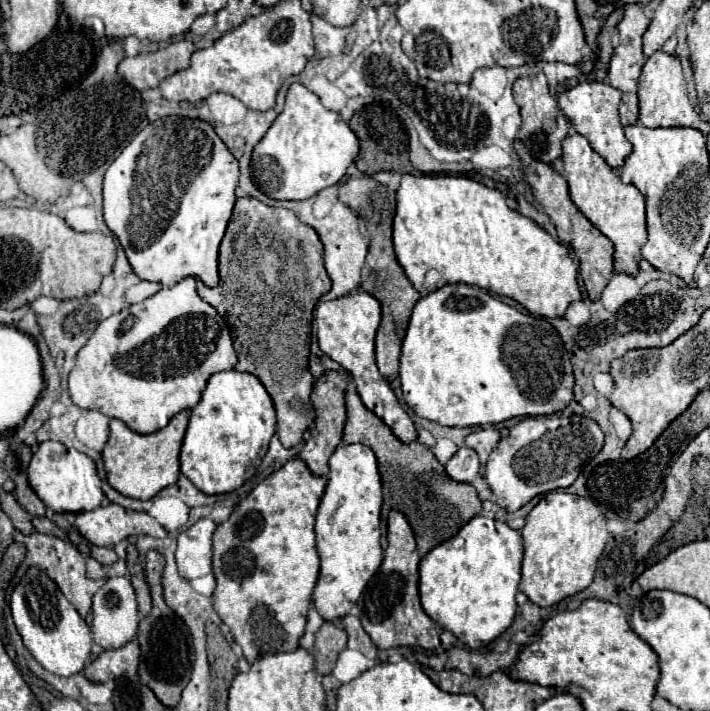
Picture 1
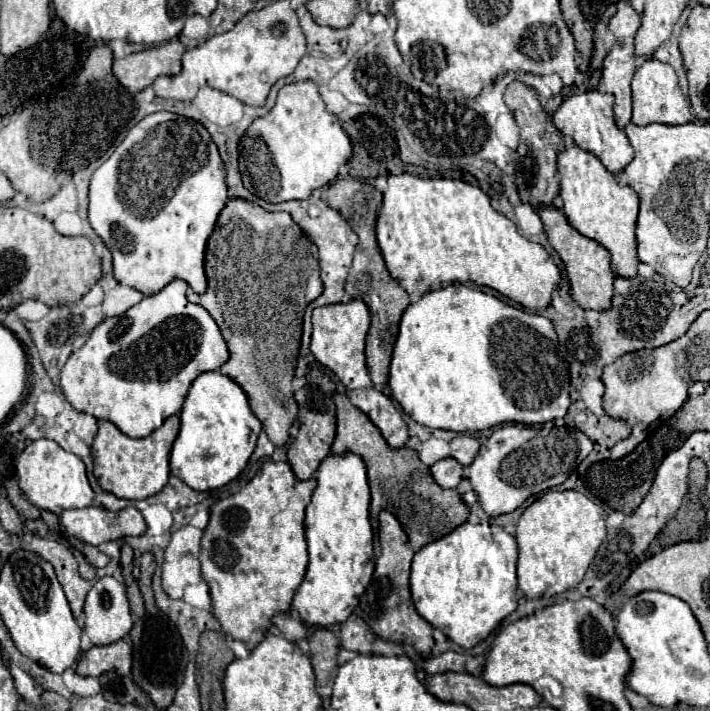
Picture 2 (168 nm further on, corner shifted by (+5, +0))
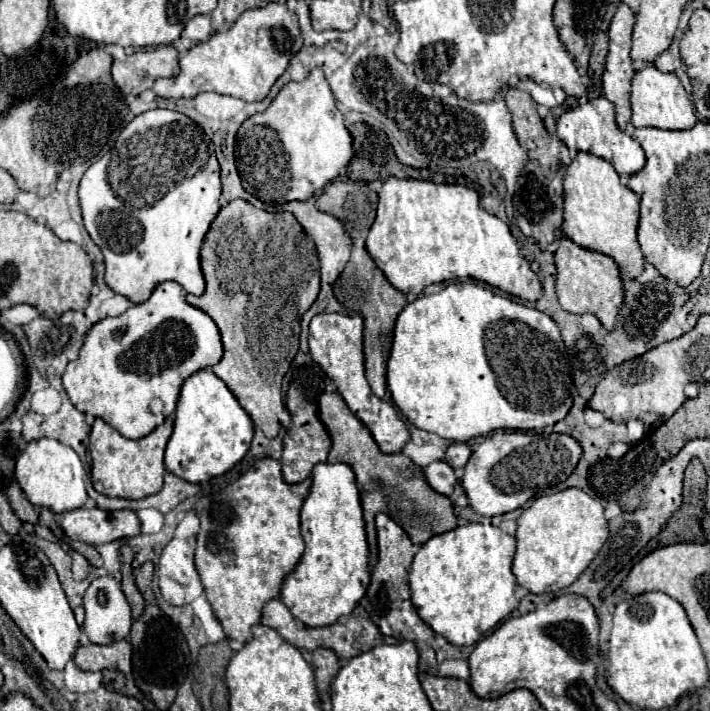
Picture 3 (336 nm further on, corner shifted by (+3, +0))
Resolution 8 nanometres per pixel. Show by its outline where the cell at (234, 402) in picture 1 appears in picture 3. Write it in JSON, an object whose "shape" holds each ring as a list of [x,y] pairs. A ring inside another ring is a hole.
{"shape":[[[211,369],[197,371],[181,387],[173,435],[165,449],[165,467],[189,483],[205,483],[227,473],[245,457],[253,441],[253,431],[251,417],[229,387]]]}

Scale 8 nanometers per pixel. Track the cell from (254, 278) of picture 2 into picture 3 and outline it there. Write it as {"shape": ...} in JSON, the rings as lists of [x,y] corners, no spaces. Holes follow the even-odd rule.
{"shape":[[[233,199],[205,235],[201,269],[207,289],[201,297],[187,295],[187,303],[209,313],[221,331],[225,353],[213,373],[225,381],[255,427],[273,439],[281,431],[277,419],[285,409],[281,383],[299,349],[301,315],[321,289],[317,247],[293,213],[271,213]]]}

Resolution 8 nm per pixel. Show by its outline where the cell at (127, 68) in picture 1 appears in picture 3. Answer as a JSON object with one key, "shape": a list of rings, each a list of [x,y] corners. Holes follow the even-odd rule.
{"shape":[[[173,45],[135,51],[125,61],[113,61],[111,73],[125,95],[139,95],[141,91],[151,89],[155,79],[179,75],[179,53]]]}

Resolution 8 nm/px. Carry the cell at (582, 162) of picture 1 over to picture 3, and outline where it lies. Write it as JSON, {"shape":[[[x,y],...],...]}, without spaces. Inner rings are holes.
{"shape":[[[579,151],[565,171],[565,221],[561,231],[565,237],[581,247],[605,253],[615,259],[621,271],[621,279],[637,279],[643,271],[645,259],[637,243],[639,223],[639,195],[621,185],[613,165],[597,155]]]}

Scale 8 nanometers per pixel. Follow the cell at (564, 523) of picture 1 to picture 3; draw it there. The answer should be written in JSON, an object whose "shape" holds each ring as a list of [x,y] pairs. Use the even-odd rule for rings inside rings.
{"shape":[[[565,489],[543,495],[517,519],[517,553],[513,573],[517,583],[531,593],[555,593],[569,587],[595,559],[609,537],[603,503],[583,489]]]}

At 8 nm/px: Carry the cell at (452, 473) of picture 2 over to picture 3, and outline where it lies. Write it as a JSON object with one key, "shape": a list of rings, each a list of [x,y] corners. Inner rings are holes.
{"shape":[[[435,461],[431,463],[427,469],[425,469],[425,477],[427,477],[427,483],[437,491],[437,493],[443,493],[443,495],[451,495],[455,485],[457,485],[457,475],[453,471],[451,465],[447,465],[445,461]]]}

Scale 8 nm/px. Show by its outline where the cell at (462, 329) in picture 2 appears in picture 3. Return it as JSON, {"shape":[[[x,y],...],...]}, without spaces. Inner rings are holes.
{"shape":[[[449,283],[443,291],[433,293],[433,295],[421,295],[419,299],[415,299],[413,303],[409,303],[401,315],[397,317],[395,323],[395,337],[393,337],[393,345],[391,347],[391,355],[389,355],[389,363],[387,363],[387,387],[391,391],[393,403],[401,409],[401,413],[419,429],[437,433],[439,437],[451,439],[451,441],[469,441],[473,437],[497,431],[497,429],[545,429],[549,425],[555,425],[557,421],[561,421],[571,405],[573,405],[573,397],[569,393],[571,387],[571,367],[569,367],[569,359],[567,359],[567,349],[563,345],[563,339],[559,335],[559,327],[555,325],[555,321],[521,303],[515,303],[507,297],[495,295],[489,289],[483,289],[475,283]]]}

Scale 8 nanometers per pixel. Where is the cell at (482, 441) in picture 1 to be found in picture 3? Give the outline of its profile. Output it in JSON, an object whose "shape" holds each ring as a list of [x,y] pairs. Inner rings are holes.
{"shape":[[[451,443],[449,449],[447,449],[447,457],[445,461],[457,469],[457,467],[465,467],[465,463],[469,461],[471,457],[471,447],[467,443]]]}

